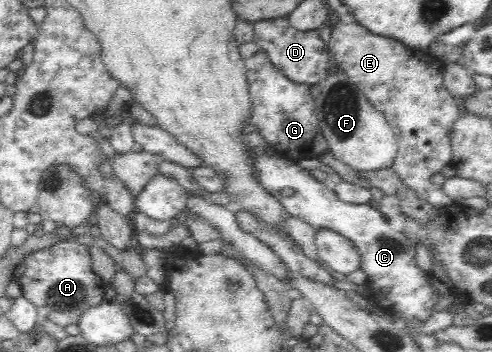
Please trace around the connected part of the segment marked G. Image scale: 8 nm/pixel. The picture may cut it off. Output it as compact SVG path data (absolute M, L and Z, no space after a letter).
M258 51L245 61L245 71L253 105L249 129L258 131L276 152L290 161L319 158L328 152L328 144L319 130L315 99L311 98L310 86L290 81L275 68L264 51Z

